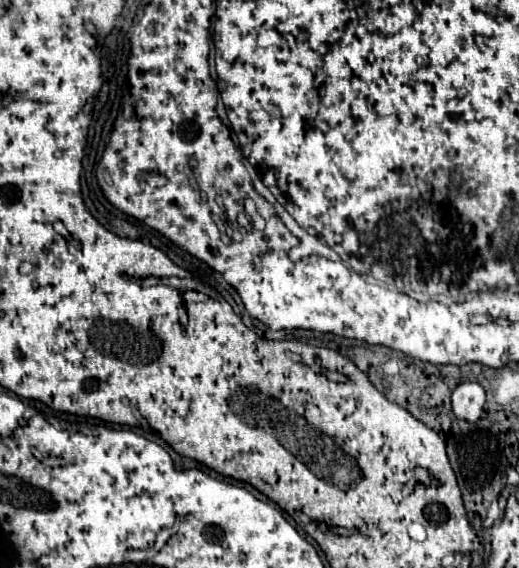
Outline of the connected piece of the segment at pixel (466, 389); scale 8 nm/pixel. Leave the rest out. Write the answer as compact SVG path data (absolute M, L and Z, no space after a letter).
M461 383L453 391L453 413L459 419L477 423L484 413L485 391L479 383Z

